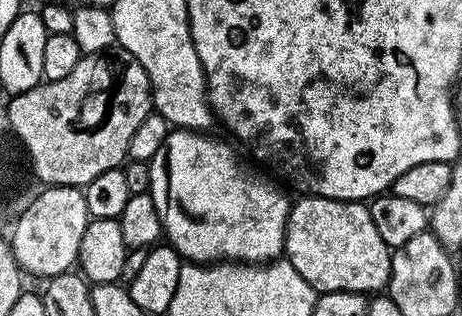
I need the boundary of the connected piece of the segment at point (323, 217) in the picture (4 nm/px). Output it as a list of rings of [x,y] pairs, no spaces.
[[[306,195],[293,204],[286,222],[285,258],[319,293],[378,293],[390,281],[392,248],[380,238],[369,206],[362,201]]]

